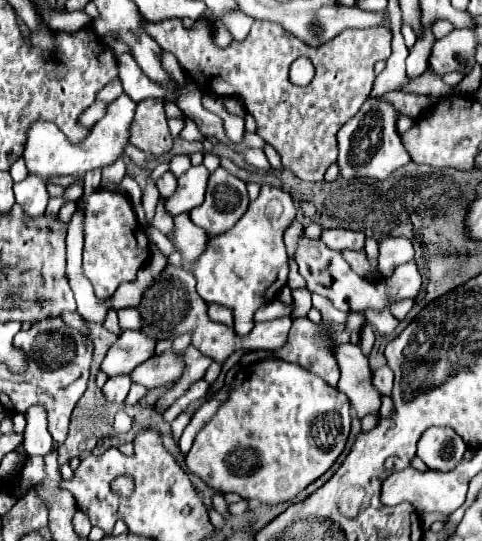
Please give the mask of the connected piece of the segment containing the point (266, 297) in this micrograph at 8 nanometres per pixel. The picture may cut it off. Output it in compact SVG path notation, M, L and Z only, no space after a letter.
M265 184L261 186L259 198L249 204L247 214L229 232L223 232L211 238L211 244L207 244L207 252L203 252L203 256L195 264L193 276L197 278L199 296L205 302L217 302L231 308L235 312L235 334L239 336L247 336L253 330L253 312L261 304L269 302L287 284L289 256L283 242L283 234L295 220L295 214L297 214L297 208L295 208L293 196L281 188L273 188Z

